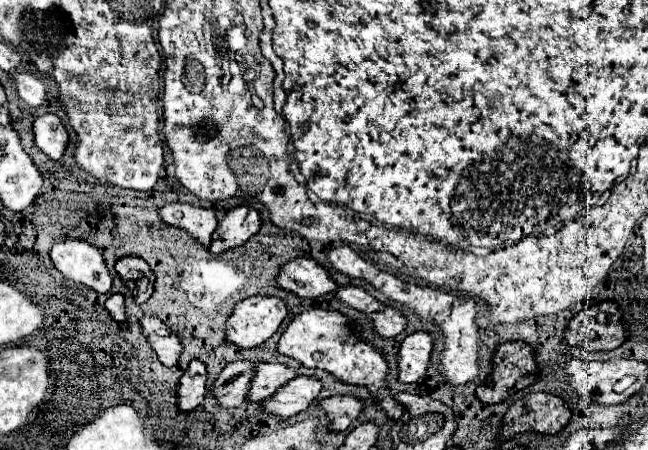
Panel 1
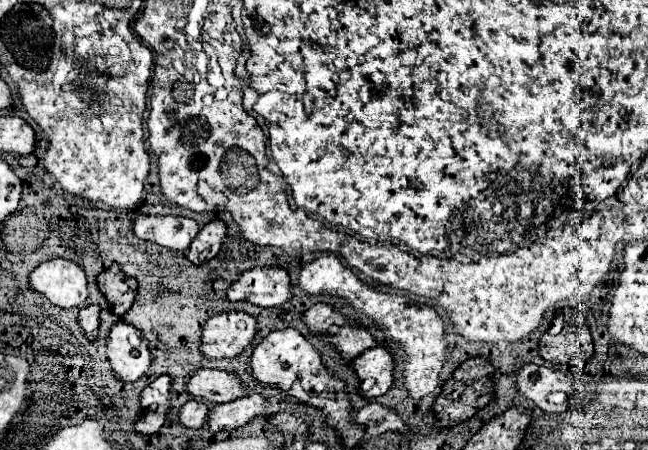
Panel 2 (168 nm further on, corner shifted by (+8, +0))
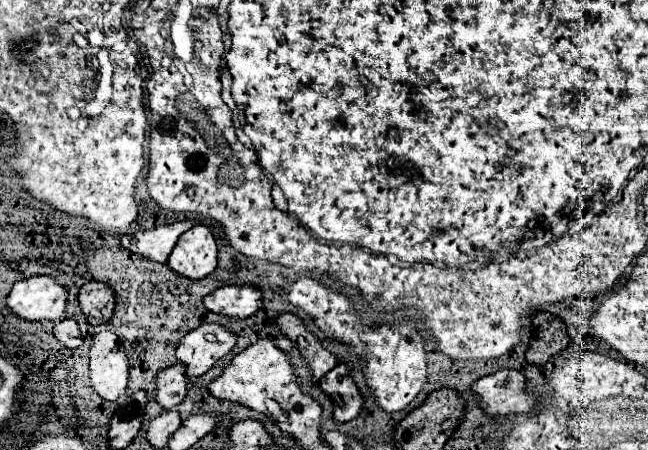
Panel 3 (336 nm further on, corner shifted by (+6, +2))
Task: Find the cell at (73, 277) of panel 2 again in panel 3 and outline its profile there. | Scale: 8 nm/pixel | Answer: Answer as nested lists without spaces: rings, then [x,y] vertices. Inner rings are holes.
[[[32,275],[16,281],[8,295],[8,307],[28,321],[60,321],[66,313],[68,289],[50,275]]]

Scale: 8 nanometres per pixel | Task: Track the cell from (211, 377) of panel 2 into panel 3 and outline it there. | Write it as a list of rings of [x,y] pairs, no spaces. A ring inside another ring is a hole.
[[[176,363],[158,375],[158,395],[156,401],[164,407],[176,407],[180,401],[184,401],[188,393],[190,377],[186,375],[186,367],[182,363]]]

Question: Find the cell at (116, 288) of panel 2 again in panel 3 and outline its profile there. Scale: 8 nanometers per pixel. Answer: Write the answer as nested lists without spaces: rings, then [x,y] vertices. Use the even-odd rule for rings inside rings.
[[[88,281],[78,293],[82,311],[90,317],[92,325],[108,323],[116,309],[116,291],[112,285],[102,281]]]

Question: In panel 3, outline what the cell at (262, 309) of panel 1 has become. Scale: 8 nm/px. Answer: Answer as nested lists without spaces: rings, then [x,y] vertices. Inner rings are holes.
[[[204,323],[180,341],[176,357],[186,365],[186,373],[190,377],[198,377],[210,371],[224,355],[228,355],[236,341],[238,335],[224,325]]]

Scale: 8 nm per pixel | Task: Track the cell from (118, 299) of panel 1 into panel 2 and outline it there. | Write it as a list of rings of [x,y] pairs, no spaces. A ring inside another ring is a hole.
[[[88,305],[88,307],[82,307],[80,313],[78,313],[78,321],[80,321],[80,327],[84,331],[84,335],[90,339],[92,335],[96,335],[98,327],[100,327],[100,319],[98,319],[98,313],[100,309],[96,305]]]

